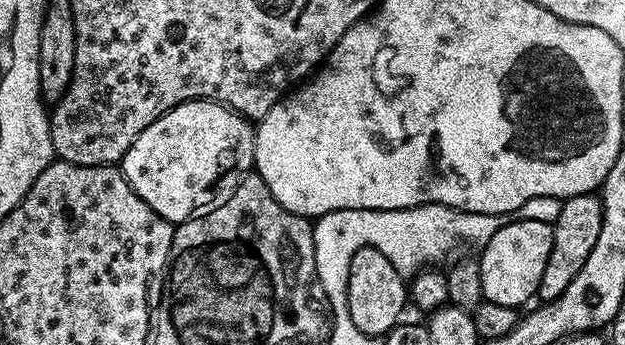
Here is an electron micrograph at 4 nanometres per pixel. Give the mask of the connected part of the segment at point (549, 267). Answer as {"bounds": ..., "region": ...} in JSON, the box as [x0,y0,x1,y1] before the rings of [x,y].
{"bounds":[538,193,602,303],"region":[[[595,193],[579,194],[573,198],[565,198],[560,203],[560,211],[552,228],[552,247],[550,260],[546,260],[546,269],[542,272],[542,284],[538,291],[541,303],[552,302],[560,298],[566,288],[570,288],[570,280],[582,272],[582,264],[590,257],[594,249],[594,240],[598,240],[598,232],[602,229],[602,204]]]}

